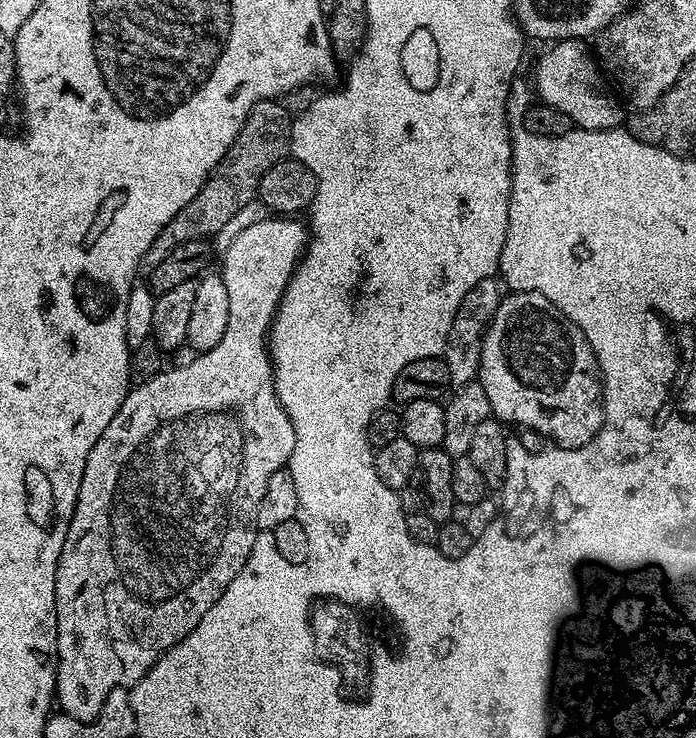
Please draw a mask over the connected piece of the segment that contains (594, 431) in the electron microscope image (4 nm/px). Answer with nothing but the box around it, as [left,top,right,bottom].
[478,291,604,448]

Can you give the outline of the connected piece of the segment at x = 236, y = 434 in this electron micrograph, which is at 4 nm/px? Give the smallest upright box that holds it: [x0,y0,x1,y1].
[55,218,310,720]

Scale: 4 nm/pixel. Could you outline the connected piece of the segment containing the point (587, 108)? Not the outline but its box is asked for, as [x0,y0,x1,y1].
[536,40,621,132]

